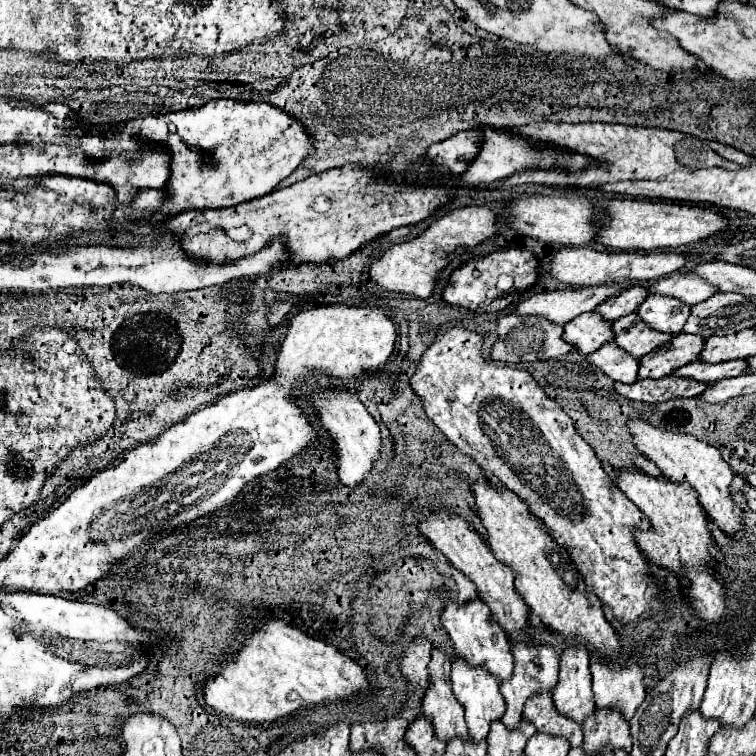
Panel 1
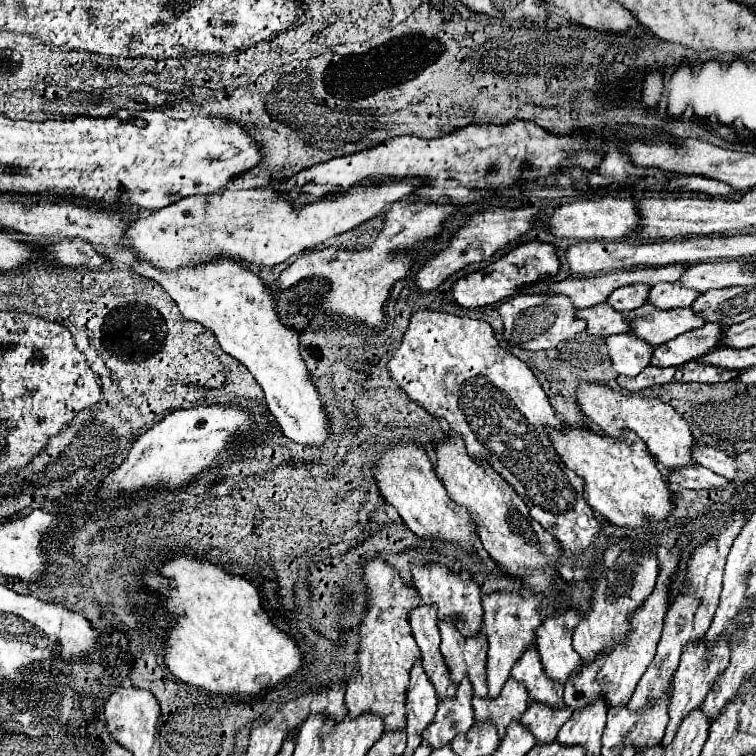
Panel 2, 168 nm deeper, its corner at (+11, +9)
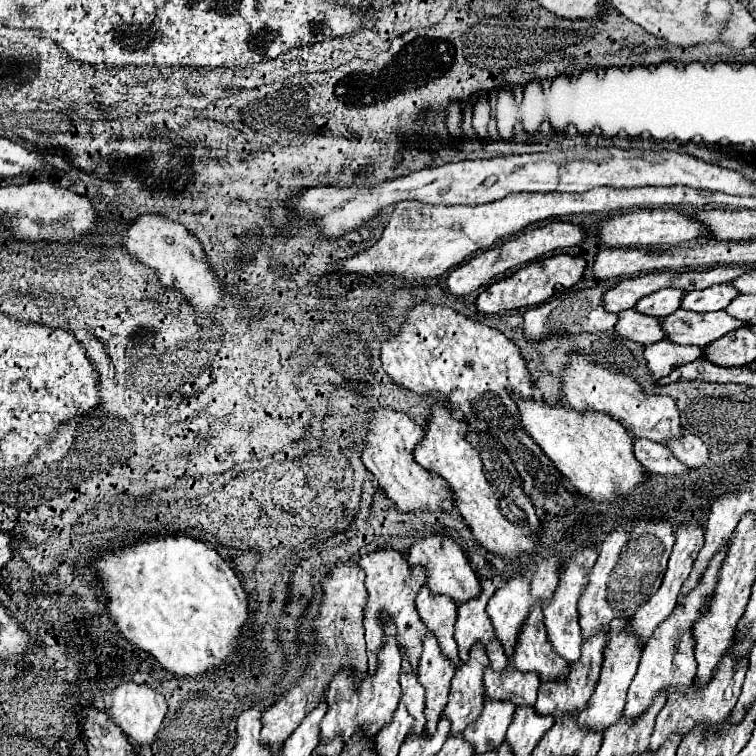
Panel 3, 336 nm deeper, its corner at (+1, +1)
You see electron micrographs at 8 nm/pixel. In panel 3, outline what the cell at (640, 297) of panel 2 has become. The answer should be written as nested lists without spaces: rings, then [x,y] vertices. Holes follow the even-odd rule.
[[[659,289],[643,299],[637,301],[635,309],[643,315],[653,315],[653,317],[667,317],[673,311],[679,309],[683,291],[679,289]]]

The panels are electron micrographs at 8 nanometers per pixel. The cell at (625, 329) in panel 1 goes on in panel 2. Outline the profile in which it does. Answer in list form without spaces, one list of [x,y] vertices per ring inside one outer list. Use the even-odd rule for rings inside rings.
[[[643,305],[627,313],[627,321],[633,333],[653,347],[659,347],[687,331],[699,329],[705,325],[705,319],[687,309],[657,309],[655,305]]]

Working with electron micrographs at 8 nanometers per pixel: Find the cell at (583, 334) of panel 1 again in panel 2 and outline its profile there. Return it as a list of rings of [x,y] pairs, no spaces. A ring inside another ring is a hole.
[[[607,303],[589,307],[589,309],[581,309],[579,317],[587,321],[587,333],[597,335],[597,337],[609,337],[609,335],[619,335],[619,333],[631,331],[625,313],[615,311]]]

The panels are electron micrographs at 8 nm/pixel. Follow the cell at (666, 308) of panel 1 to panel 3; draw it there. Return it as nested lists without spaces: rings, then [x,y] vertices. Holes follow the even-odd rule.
[[[723,283],[723,285],[713,285],[707,287],[703,291],[691,291],[683,295],[681,307],[687,311],[697,311],[697,313],[707,313],[707,311],[721,311],[725,309],[733,297],[737,295],[735,289],[731,289],[731,285]]]

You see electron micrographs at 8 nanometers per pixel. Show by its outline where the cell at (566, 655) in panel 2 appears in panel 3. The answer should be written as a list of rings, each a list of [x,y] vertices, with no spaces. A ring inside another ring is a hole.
[[[579,549],[573,553],[571,561],[565,565],[563,573],[561,573],[561,581],[559,587],[555,591],[555,597],[543,605],[543,623],[547,629],[547,639],[551,641],[551,645],[555,647],[555,653],[559,657],[563,657],[569,665],[573,665],[575,661],[579,661],[581,657],[581,629],[579,629],[579,597],[583,595],[583,589],[587,587],[587,575],[591,573],[593,565],[597,561],[597,551],[595,549]]]

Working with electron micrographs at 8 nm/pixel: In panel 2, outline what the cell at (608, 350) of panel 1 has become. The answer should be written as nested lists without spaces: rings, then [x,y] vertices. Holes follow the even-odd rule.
[[[621,333],[621,335],[613,335],[605,339],[611,359],[613,359],[613,369],[621,375],[637,375],[641,373],[653,357],[653,347],[639,339],[637,335],[633,337],[633,333]]]

